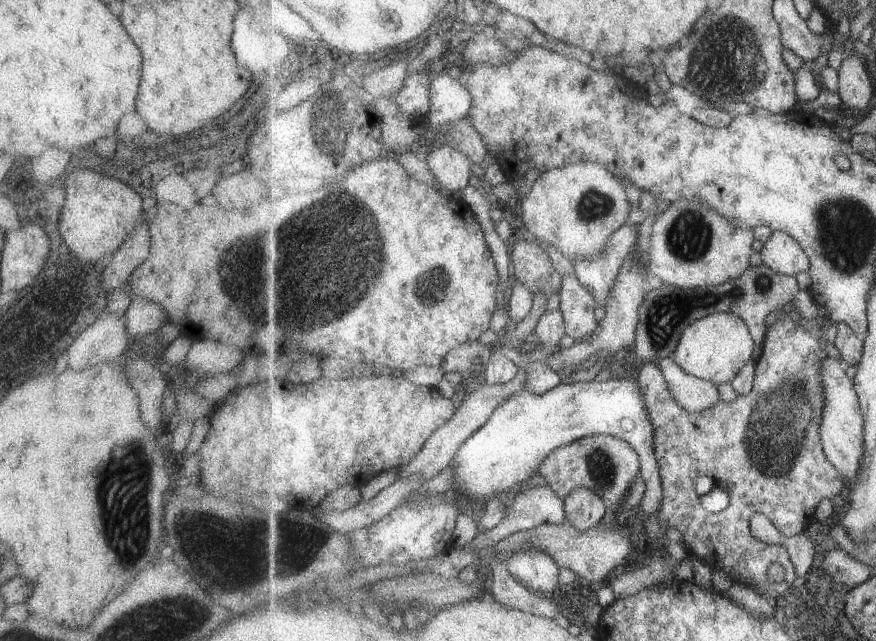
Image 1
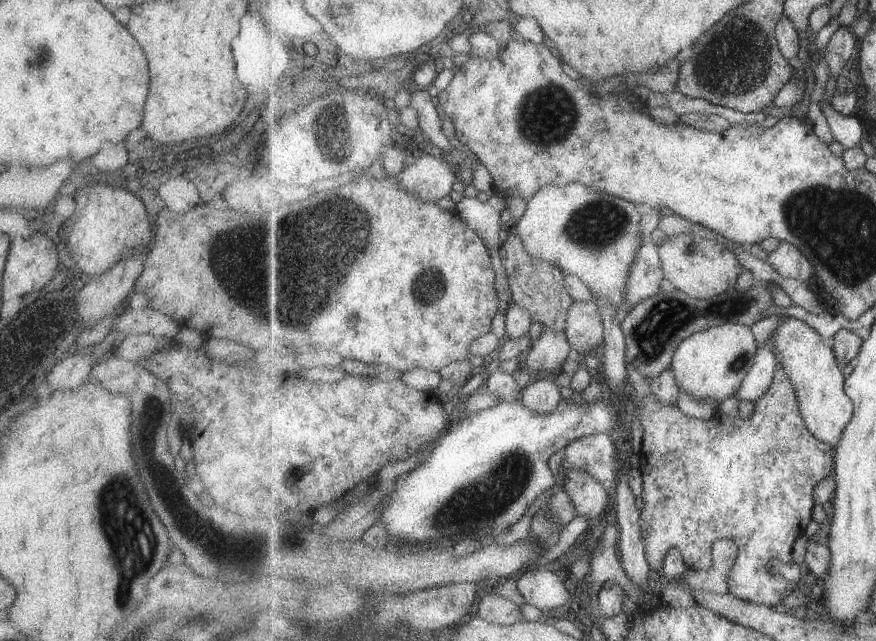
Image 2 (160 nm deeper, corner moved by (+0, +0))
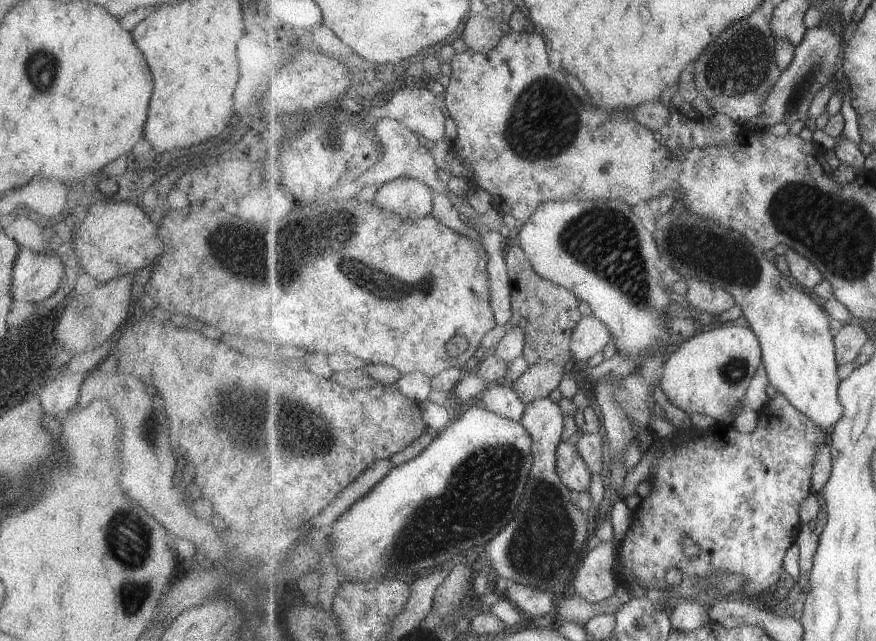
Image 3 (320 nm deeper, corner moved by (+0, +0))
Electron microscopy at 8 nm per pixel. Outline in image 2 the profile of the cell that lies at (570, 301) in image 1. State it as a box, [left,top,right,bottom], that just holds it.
[566,301,606,355]

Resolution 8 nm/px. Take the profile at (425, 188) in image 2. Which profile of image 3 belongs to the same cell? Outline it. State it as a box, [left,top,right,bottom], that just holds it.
[374,178,437,220]

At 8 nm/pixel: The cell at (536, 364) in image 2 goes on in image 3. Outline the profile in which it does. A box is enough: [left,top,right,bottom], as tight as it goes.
[512,361,566,404]

